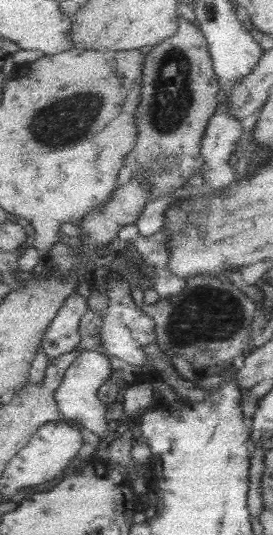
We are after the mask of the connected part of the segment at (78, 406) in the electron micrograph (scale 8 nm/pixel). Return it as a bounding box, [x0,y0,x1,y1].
[56,350,113,440]

